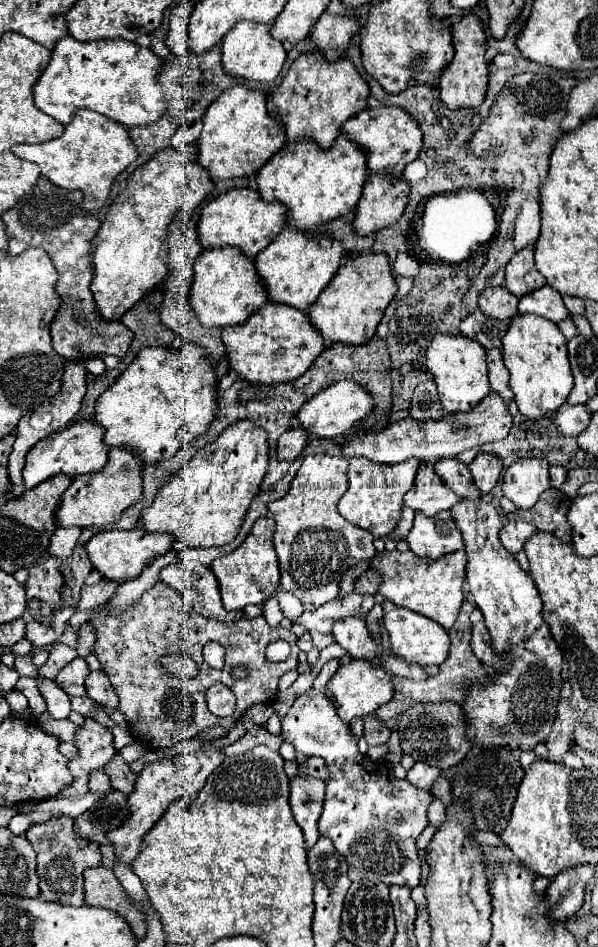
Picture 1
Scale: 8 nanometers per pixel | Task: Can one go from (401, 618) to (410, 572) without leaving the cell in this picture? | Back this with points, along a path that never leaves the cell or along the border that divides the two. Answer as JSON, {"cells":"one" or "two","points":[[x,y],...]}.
{"cells":"two","points":[[382,600],[391,601],[398,605],[398,607],[410,609],[410,611],[424,615],[424,617],[439,623],[447,630]]}

